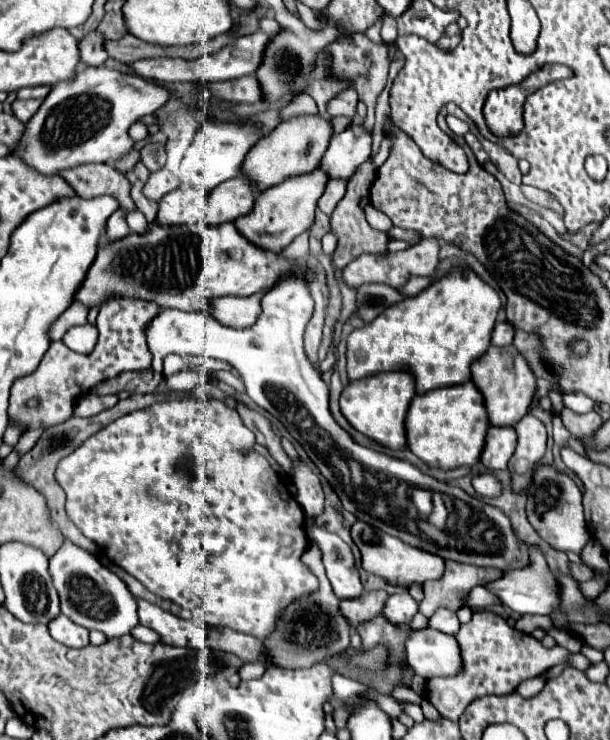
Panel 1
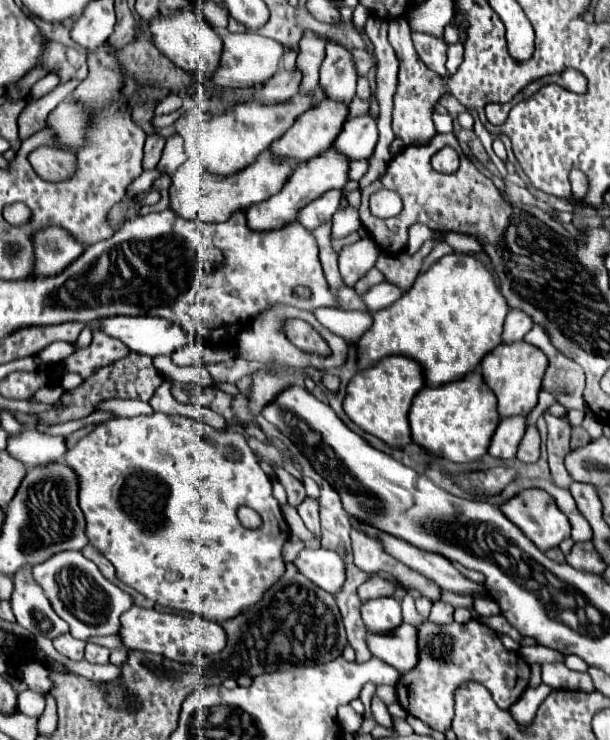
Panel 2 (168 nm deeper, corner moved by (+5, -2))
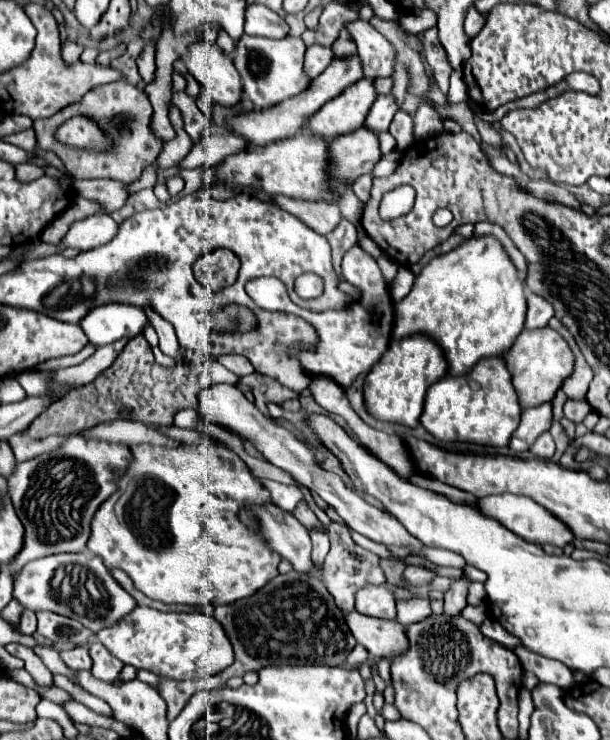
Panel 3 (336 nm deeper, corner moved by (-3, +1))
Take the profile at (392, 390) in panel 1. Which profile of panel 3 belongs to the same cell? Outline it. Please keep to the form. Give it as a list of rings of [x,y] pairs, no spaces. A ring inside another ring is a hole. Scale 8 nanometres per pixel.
[[[410,335],[406,339],[392,341],[382,359],[366,375],[366,407],[376,419],[416,427],[424,409],[424,395],[428,387],[442,379],[448,373],[447,370],[448,364],[442,349],[428,335]]]

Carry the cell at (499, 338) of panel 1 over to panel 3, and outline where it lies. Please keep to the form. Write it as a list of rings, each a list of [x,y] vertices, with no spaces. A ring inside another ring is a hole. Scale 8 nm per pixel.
[[[528,293],[528,313],[526,313],[526,329],[546,327],[550,317],[554,317],[554,307],[550,301],[536,293]]]

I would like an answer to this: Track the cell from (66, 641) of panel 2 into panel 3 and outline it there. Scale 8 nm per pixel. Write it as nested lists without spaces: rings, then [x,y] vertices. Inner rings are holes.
[[[74,647],[74,649],[68,649],[68,651],[62,651],[60,653],[60,659],[64,661],[64,665],[72,671],[88,671],[92,667],[92,659],[90,659],[90,653],[88,649],[84,647]]]

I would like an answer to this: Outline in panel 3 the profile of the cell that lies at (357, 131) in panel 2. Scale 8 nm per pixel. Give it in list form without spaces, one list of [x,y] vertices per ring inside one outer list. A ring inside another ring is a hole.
[[[384,93],[384,95],[378,95],[376,103],[372,105],[368,117],[366,117],[366,127],[370,127],[372,131],[388,131],[388,125],[394,117],[394,113],[398,111],[398,105],[396,105],[396,99],[392,93]]]

